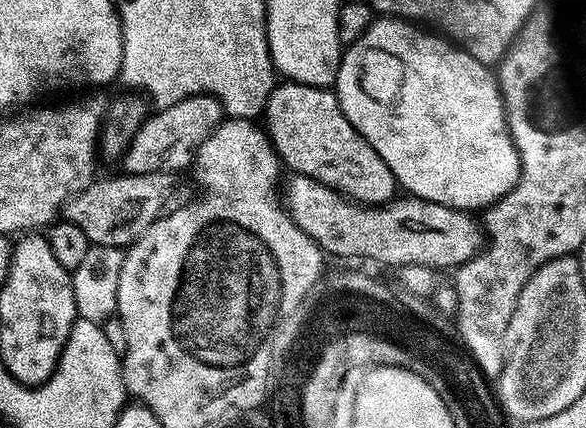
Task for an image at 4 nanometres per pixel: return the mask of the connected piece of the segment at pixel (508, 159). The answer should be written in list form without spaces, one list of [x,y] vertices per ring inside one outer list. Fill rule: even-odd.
[[[378,16],[369,24],[367,31],[363,31],[363,35],[359,35],[359,39],[355,39],[355,43],[348,45],[342,52],[335,92],[343,115],[347,115],[347,119],[359,131],[359,135],[363,139],[367,139],[367,143],[371,143],[371,147],[375,147],[379,159],[383,159],[383,163],[387,163],[398,186],[406,194],[422,197],[424,201],[446,205],[452,209],[484,211],[515,187],[521,174],[521,160],[505,123],[505,109],[502,107],[500,93],[497,90],[494,70],[490,66],[479,63],[479,59],[472,57],[467,50],[450,43],[444,36],[433,31],[426,31],[399,17]]]

